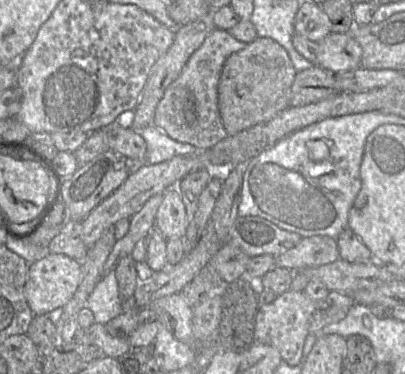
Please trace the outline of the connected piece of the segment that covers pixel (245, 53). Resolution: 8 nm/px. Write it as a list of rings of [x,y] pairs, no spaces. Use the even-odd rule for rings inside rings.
[[[257,36],[244,49],[228,56],[218,84],[218,108],[226,133],[235,135],[288,108],[296,73],[288,52],[270,37]]]

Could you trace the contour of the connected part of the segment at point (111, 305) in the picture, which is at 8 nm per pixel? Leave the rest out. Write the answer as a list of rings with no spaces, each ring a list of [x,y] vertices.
[[[114,270],[101,277],[85,306],[92,311],[94,321],[104,325],[123,313]]]

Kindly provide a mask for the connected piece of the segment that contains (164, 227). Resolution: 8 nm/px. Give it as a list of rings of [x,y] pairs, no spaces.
[[[176,187],[164,192],[163,200],[157,210],[155,228],[168,240],[170,238],[184,238],[188,219],[186,208]]]

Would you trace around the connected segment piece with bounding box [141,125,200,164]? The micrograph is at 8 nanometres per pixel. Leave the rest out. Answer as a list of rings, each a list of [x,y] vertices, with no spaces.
[[[154,125],[143,129],[141,136],[144,138],[147,145],[146,163],[148,164],[161,163],[174,156],[189,155],[200,150],[191,144],[170,138]]]

